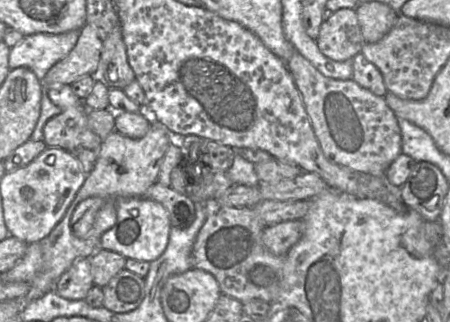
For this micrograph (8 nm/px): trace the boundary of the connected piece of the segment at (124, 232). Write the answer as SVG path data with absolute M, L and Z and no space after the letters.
M147 197L123 198L116 200L117 220L115 225L100 239L100 249L117 252L126 259L152 262L166 250L172 228L165 207Z

